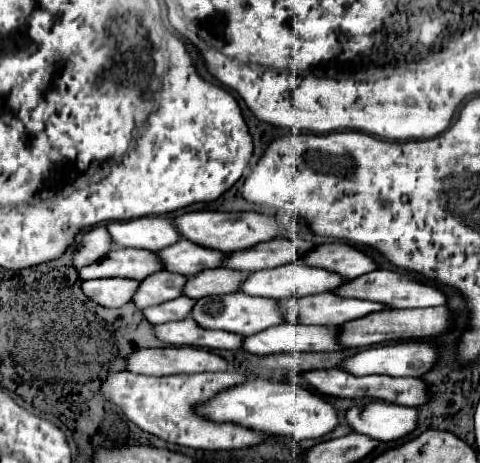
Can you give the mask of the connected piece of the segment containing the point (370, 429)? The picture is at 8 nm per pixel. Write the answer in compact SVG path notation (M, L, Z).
M373 401L365 407L351 407L345 417L351 429L357 433L365 433L381 441L399 441L417 429L419 411Z

